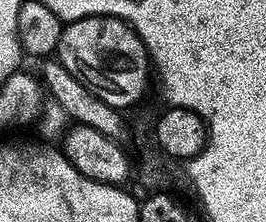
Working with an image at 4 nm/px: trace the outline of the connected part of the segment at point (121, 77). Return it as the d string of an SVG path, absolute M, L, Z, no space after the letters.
M86 18L80 22L70 23L60 38L57 61L81 85L89 88L89 92L93 92L101 100L105 100L105 104L120 112L127 112L130 106L137 105L146 96L147 85L153 82L153 63L145 44L139 38L137 31L126 22L122 22L120 18Z

